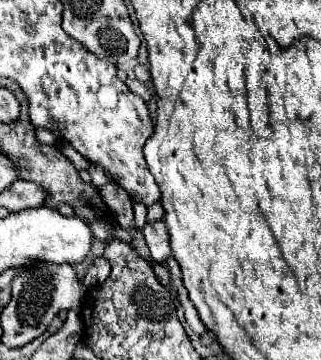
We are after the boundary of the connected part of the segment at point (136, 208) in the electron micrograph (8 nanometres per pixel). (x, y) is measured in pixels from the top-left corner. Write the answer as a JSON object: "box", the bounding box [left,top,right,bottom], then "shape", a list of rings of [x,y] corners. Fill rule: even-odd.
{"box":[133,201,147,230],"shape":[[[133,201],[133,226],[137,228],[137,230],[143,230],[143,226],[145,226],[145,216],[147,216],[147,208],[145,206],[141,206],[141,202]]]}

